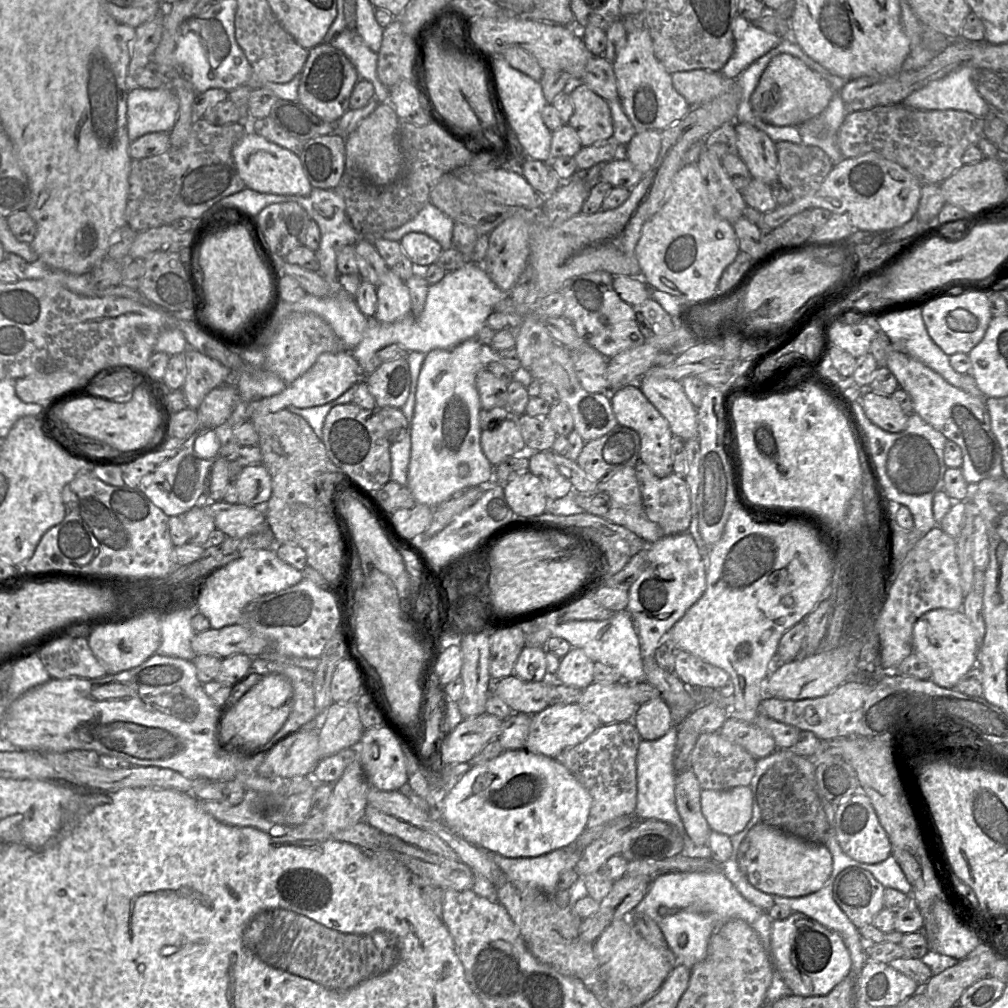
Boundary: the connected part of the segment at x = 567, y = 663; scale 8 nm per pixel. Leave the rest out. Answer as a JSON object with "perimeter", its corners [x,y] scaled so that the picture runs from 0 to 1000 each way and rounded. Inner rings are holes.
{"perimeter":[[[566,643],[556,654],[550,676],[561,681],[580,684],[589,677],[589,657],[575,643]]]}

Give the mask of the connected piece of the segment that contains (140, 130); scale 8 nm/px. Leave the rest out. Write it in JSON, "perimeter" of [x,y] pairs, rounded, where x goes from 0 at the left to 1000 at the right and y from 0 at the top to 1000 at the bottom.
{"perimeter":[[[165,84],[156,88],[132,85],[126,92],[126,132],[129,141],[150,131],[169,131],[178,110],[178,99]]]}

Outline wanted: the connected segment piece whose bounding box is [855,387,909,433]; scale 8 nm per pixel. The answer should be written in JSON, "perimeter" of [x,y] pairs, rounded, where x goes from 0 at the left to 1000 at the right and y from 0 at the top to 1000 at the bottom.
{"perimeter":[[[857,386],[857,391],[851,398],[864,419],[883,430],[892,430],[899,425],[902,413],[883,393],[876,393]]]}

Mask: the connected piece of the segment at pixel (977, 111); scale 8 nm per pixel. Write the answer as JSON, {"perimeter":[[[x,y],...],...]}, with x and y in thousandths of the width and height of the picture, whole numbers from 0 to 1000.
{"perimeter":[[[956,65],[905,91],[895,102],[911,109],[950,109],[977,117],[983,107],[968,88],[968,67]]]}

